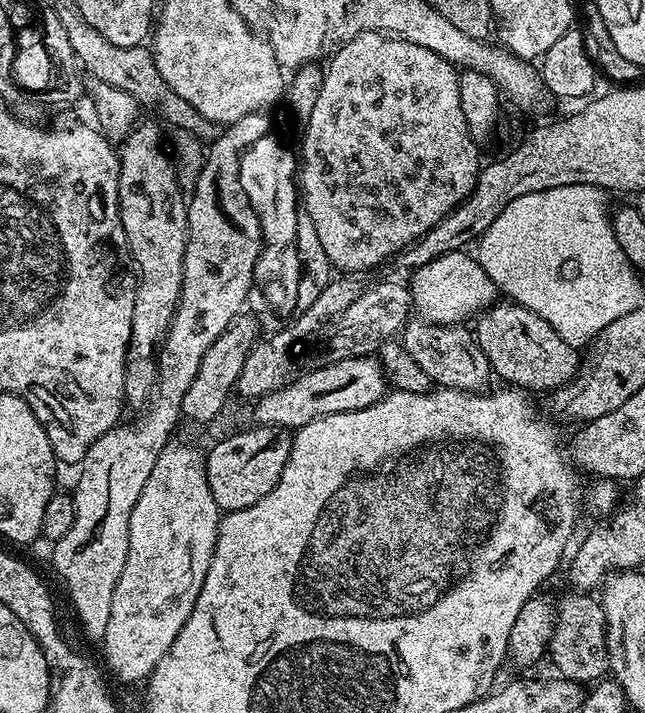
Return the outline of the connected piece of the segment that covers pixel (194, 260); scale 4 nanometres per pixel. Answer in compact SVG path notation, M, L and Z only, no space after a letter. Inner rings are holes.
M267 111L251 112L238 118L238 122L227 125L218 139L211 141L204 169L196 183L196 191L191 193L187 201L188 245L184 255L184 281L180 291L180 305L177 306L172 324L168 327L168 337L158 352L156 391L133 424L121 422L106 434L102 434L98 442L90 446L90 450L78 465L80 477L76 480L76 492L74 491L74 526L70 526L62 539L55 541L52 564L68 587L72 608L76 611L85 634L96 642L103 641L106 634L114 586L118 586L118 578L122 578L122 566L126 566L130 514L134 510L134 502L138 502L138 494L142 494L142 486L146 486L146 478L150 478L150 470L154 470L158 454L162 454L162 450L173 439L172 431L175 430L176 423L181 423L182 398L186 398L186 390L190 390L190 382L194 382L194 374L198 374L198 366L202 366L206 350L215 342L218 334L222 334L222 330L230 326L232 319L245 311L254 288L255 263L258 262L262 235L259 218L251 208L239 181L239 164L240 155L245 149L273 131L272 120L268 115Z

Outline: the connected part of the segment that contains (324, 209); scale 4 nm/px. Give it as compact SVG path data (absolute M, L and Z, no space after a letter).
M360 32L335 49L328 62L324 68L318 102L314 102L314 110L303 125L304 149L298 152L299 195L302 197L303 211L310 214L310 222L314 222L314 231L318 233L318 242L322 242L322 250L326 250L326 258L332 263L333 269L344 274L357 274L378 267L391 256L392 259L399 257L405 248L438 226L441 218L449 216L471 194L482 167L481 149L466 126L466 118L462 118L462 101L458 99L460 72L449 60L434 54L434 50L426 50L426 46L418 46L414 42L397 40L395 36L383 32Z

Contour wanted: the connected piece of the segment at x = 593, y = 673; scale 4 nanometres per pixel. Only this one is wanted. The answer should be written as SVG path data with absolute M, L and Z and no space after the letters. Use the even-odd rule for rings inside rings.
M571 594L556 604L556 628L549 638L548 652L559 675L581 686L592 686L609 675L606 618L599 599L592 594Z

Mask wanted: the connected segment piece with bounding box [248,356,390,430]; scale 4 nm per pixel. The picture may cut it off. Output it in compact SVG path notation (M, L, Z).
M346 356L333 359L333 364L324 364L313 372L304 372L277 392L260 397L251 405L248 416L253 425L274 426L295 430L330 414L346 414L362 410L378 402L389 391L390 385L379 359L372 356Z

